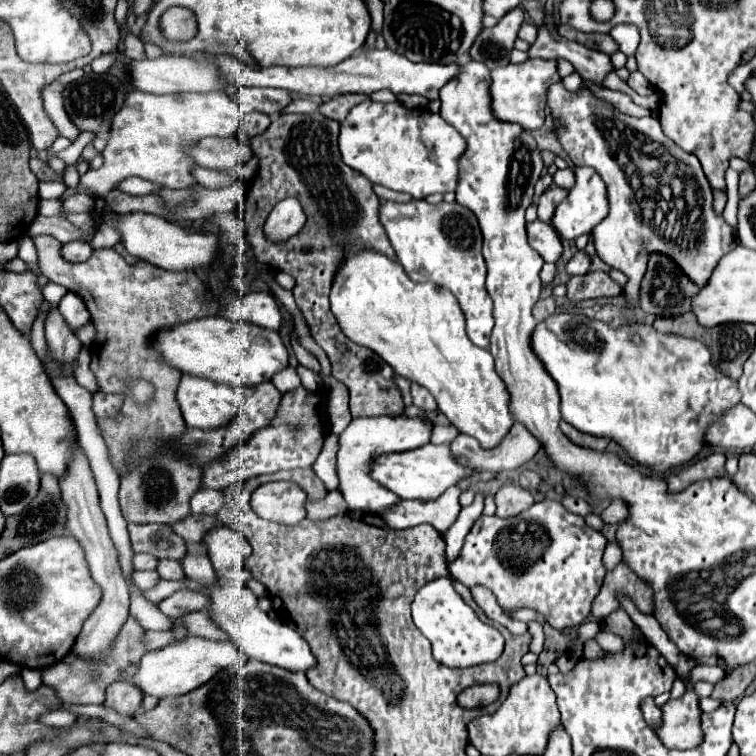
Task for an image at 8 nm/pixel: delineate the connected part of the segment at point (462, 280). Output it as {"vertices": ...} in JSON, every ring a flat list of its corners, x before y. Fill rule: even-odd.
{"vertices":[[412,199,408,203,382,201,378,217,406,273,418,283,432,281,450,289,464,311,470,341,478,347,488,347,494,319,492,299,484,287,486,263,482,257,482,231,476,215,460,203,442,201,430,205,424,199]]}

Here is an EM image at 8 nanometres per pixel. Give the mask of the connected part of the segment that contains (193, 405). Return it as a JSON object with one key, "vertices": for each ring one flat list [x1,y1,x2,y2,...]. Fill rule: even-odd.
{"vertices":[[182,375,176,401,188,427,216,429,234,421,238,403,232,399,232,387,214,383,196,375]]}

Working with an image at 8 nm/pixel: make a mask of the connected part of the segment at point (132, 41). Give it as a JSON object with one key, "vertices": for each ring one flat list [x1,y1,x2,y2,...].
{"vertices":[[132,33,126,37,126,49,124,49,124,55,128,57,128,59,144,59,146,55,144,55,144,45,142,45,142,41,138,39,138,37,134,37]]}

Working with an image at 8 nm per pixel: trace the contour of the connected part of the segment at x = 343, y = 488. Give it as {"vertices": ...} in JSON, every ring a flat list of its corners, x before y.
{"vertices":[[360,417,354,419,340,435,338,435,338,453,336,453,336,475,338,475,338,491,342,493,344,501,350,505,350,509,356,511,380,511,394,501,400,501,400,497,374,481,372,477,366,477,368,465,384,455,384,453,398,453,398,451,410,451,414,447,426,445,430,441,432,425,424,423,422,419,412,417]]}

